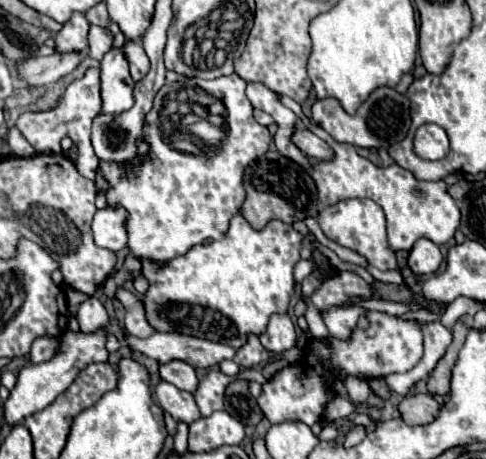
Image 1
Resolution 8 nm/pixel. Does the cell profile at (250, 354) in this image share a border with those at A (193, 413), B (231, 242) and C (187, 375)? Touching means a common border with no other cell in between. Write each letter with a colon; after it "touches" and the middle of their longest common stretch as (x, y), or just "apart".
A: apart
B: touches (247, 340)
C: apart

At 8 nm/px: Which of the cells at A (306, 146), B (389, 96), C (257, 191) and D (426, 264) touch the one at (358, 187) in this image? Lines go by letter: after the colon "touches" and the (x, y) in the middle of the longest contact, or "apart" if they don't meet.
A: touches (326, 142)
B: touches (331, 136)
C: touches (316, 188)
D: touches (422, 238)

